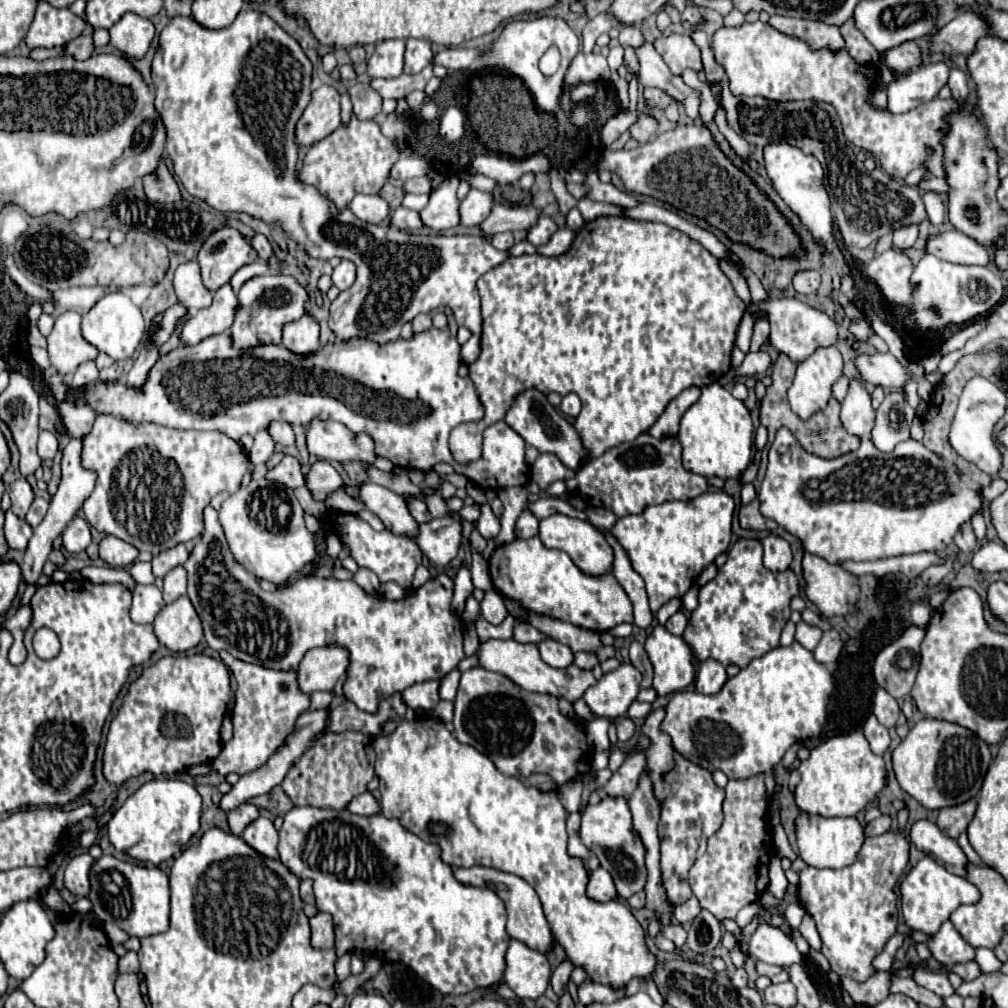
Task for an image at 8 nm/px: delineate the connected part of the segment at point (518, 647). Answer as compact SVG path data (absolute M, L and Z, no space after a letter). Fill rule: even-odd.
M513 638L511 640L487 640L487 642L481 642L479 648L477 648L477 658L479 658L481 668L511 678L523 690L553 694L557 698L563 696L569 702L575 702L577 698L581 698L583 692L597 682L589 670L581 670L581 668L577 668L573 664L567 670L555 670L555 668L547 666L541 660L539 648L535 644L521 644L521 642L513 640Z

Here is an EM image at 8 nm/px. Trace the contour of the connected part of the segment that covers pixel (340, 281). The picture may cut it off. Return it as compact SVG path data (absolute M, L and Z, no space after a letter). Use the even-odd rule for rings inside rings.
M341 260L341 264L333 270L333 276L331 278L333 278L333 284L339 290L349 288L355 282L355 264L349 262L349 260Z

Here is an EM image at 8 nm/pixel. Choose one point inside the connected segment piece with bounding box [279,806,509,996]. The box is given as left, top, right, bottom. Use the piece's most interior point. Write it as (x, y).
(401, 902)

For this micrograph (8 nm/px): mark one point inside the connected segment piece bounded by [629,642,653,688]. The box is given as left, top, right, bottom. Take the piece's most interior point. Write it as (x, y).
(639, 659)

